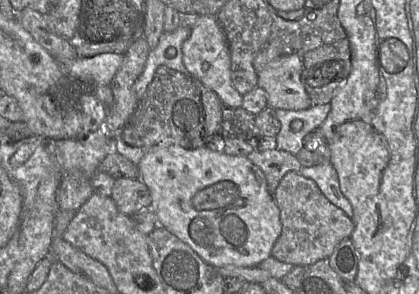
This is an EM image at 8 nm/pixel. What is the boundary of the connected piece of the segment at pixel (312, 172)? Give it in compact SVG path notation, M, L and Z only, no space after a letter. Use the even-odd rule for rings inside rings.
M331 163L316 164L312 167L302 167L299 173L313 180L322 194L352 219L352 206L340 190L337 171Z

